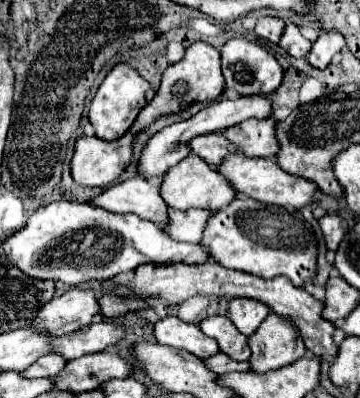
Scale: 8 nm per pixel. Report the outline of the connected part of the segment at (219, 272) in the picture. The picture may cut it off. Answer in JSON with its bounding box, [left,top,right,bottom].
[99,261,337,357]

